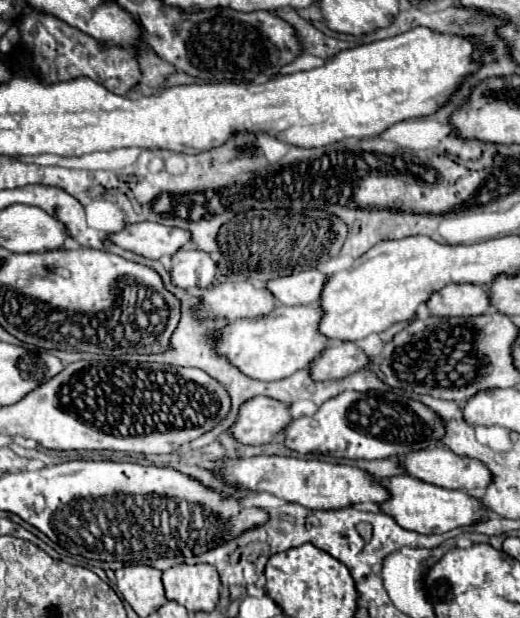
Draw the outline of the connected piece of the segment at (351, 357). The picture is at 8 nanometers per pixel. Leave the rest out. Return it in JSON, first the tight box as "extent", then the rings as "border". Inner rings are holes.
{"extent":[309,343,367,381],"border":[[[329,343],[309,365],[309,375],[313,381],[333,381],[359,371],[367,361],[367,355],[355,343]]]}

